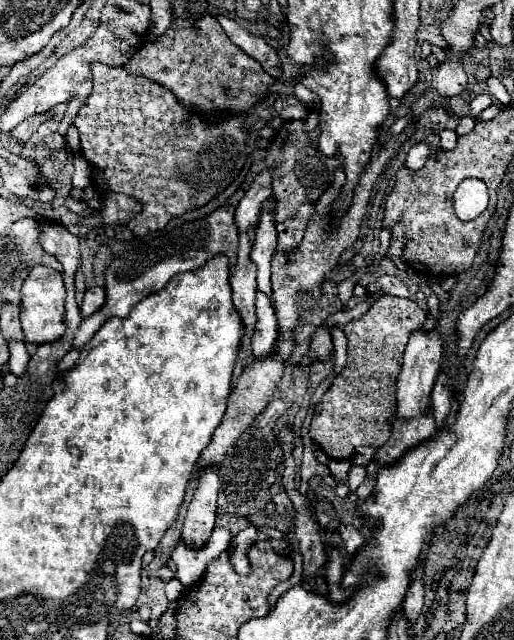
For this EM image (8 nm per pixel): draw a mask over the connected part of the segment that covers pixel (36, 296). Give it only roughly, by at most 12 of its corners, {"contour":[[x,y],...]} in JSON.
{"contour":[[33,267],[21,293],[25,341],[65,331],[61,273]]}

